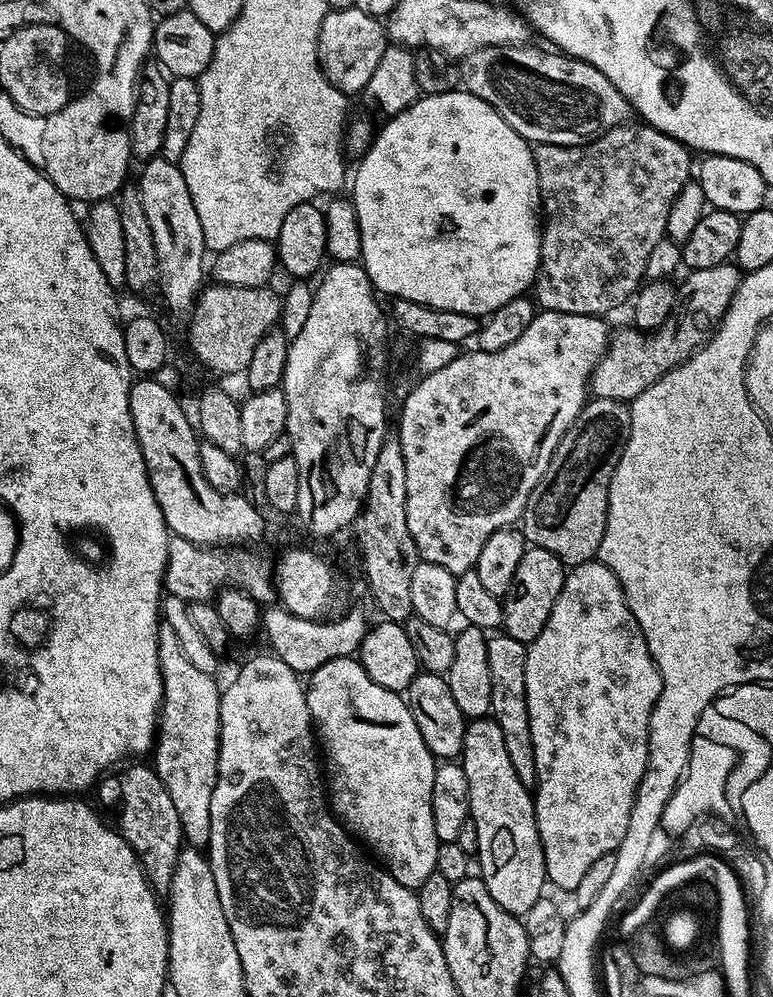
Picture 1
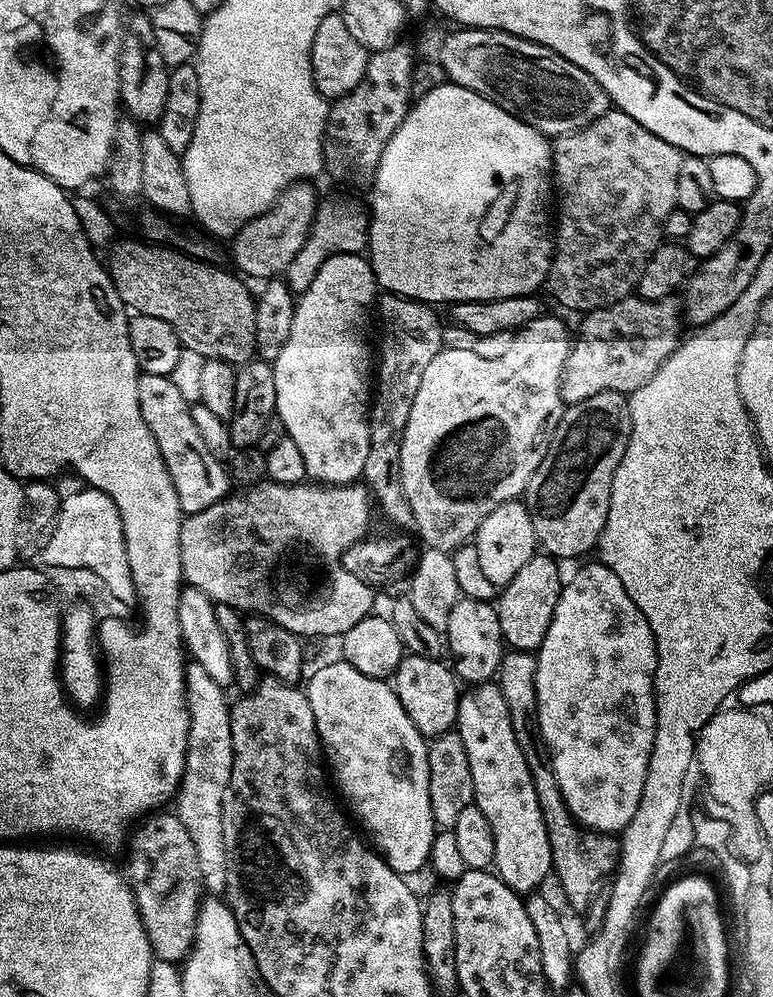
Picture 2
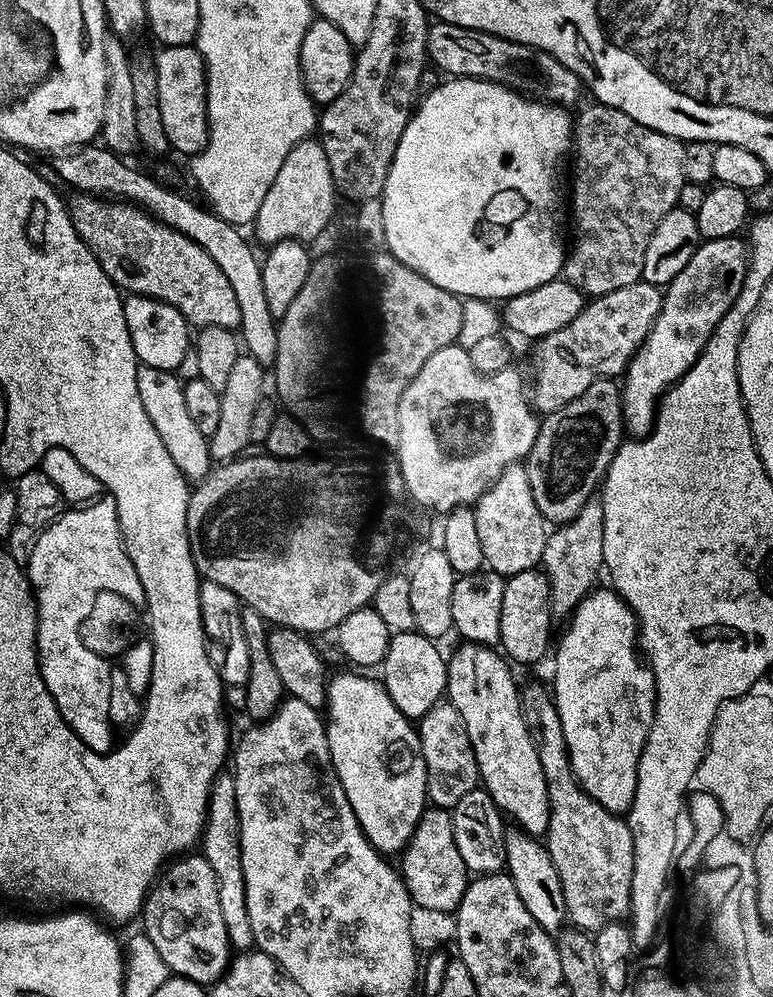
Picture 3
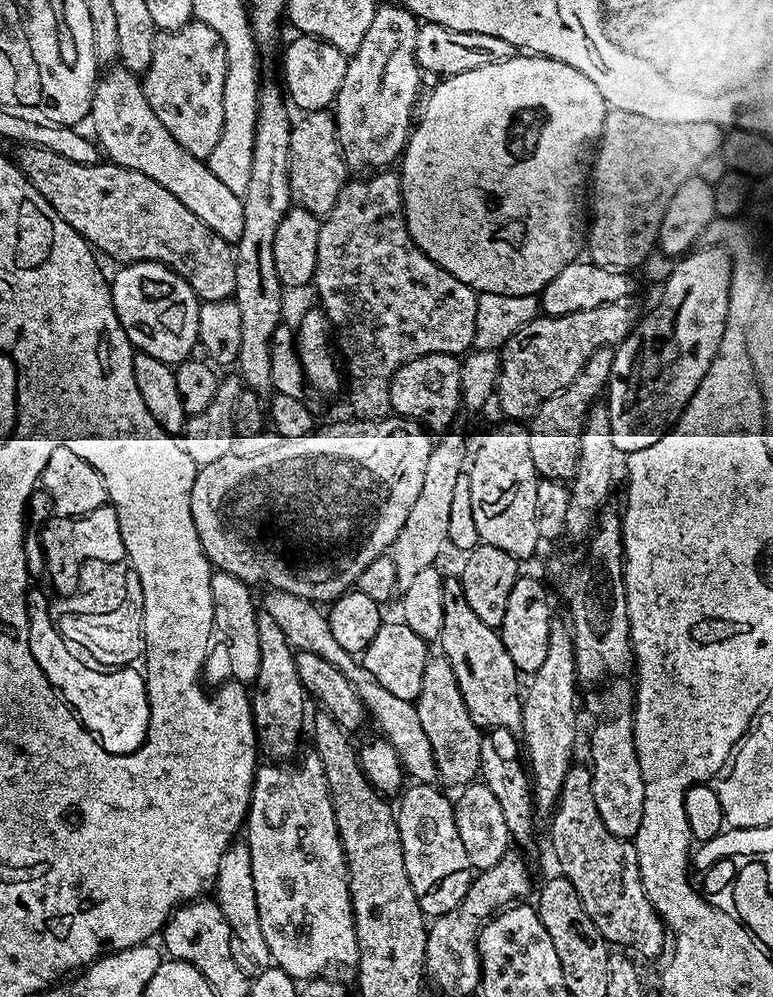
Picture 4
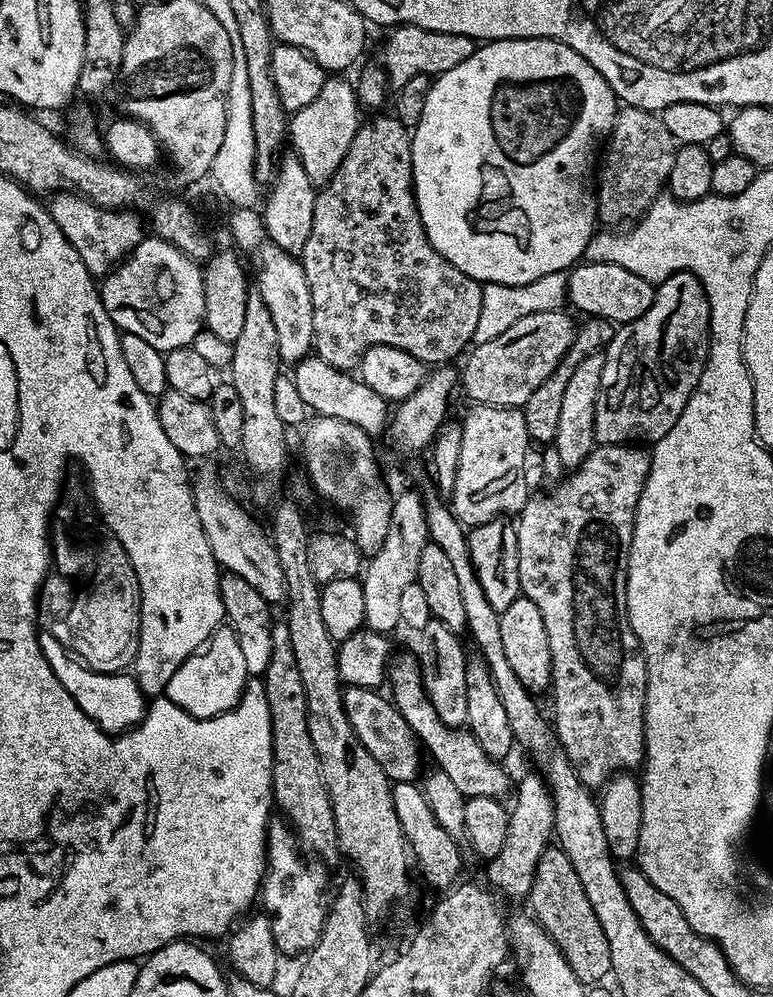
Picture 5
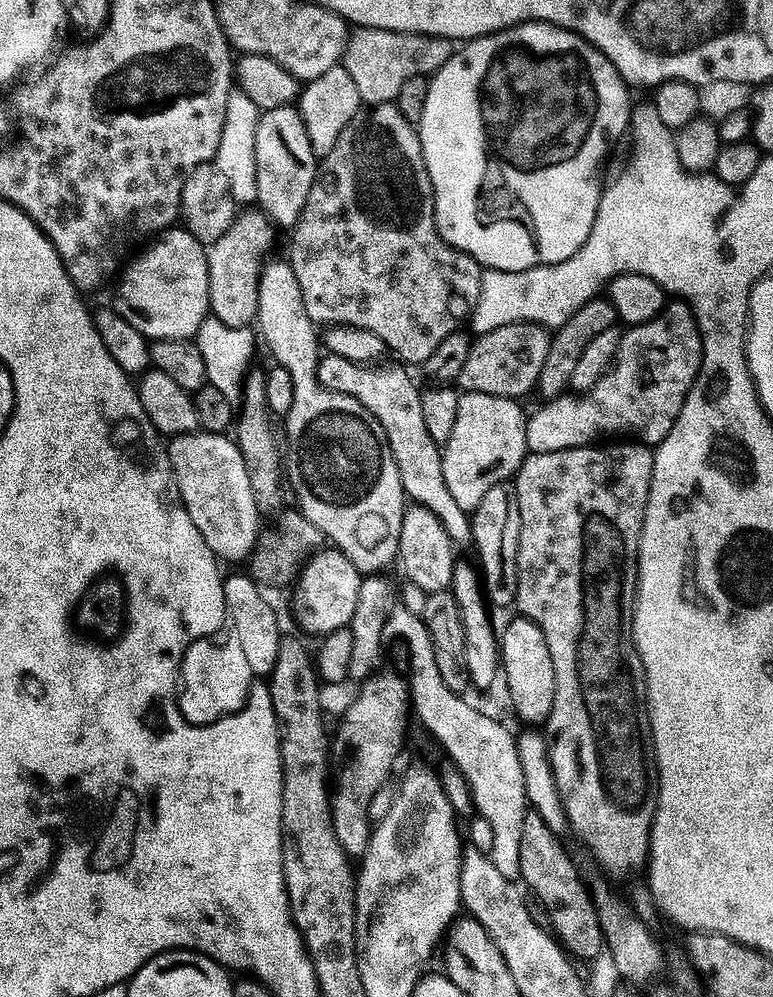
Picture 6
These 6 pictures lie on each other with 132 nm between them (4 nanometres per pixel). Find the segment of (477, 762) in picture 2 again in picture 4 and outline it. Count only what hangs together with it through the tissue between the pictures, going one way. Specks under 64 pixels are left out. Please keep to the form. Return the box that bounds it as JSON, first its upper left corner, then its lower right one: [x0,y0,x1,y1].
[438,579,522,733]

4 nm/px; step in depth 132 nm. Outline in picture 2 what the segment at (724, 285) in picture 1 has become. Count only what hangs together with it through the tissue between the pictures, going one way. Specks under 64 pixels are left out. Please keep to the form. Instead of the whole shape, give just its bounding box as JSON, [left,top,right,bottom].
[560,294,682,405]

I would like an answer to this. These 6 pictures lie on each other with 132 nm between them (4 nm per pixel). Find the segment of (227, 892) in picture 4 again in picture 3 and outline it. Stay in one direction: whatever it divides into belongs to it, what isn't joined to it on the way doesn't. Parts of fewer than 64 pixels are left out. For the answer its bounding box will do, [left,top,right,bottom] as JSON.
[202,770,254,949]

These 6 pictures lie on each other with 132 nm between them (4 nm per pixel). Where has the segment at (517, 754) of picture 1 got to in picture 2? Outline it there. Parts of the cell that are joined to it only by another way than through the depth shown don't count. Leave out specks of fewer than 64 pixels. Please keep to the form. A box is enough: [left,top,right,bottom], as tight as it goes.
[498,651,618,914]

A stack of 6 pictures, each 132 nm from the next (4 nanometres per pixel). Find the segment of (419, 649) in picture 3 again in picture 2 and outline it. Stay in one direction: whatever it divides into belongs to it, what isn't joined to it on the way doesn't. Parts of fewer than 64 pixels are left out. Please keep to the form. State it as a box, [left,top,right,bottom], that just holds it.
[394,655,462,738]

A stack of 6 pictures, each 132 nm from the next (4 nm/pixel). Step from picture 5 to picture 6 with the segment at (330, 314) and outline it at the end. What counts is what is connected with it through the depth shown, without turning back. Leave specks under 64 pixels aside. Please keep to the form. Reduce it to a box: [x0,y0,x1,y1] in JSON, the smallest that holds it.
[290,103,481,366]

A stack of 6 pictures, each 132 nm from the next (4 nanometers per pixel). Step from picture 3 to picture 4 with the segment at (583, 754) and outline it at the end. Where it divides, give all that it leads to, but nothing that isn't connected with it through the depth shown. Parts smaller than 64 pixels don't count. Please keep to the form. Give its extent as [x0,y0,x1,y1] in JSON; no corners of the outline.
[588,688,644,840]

